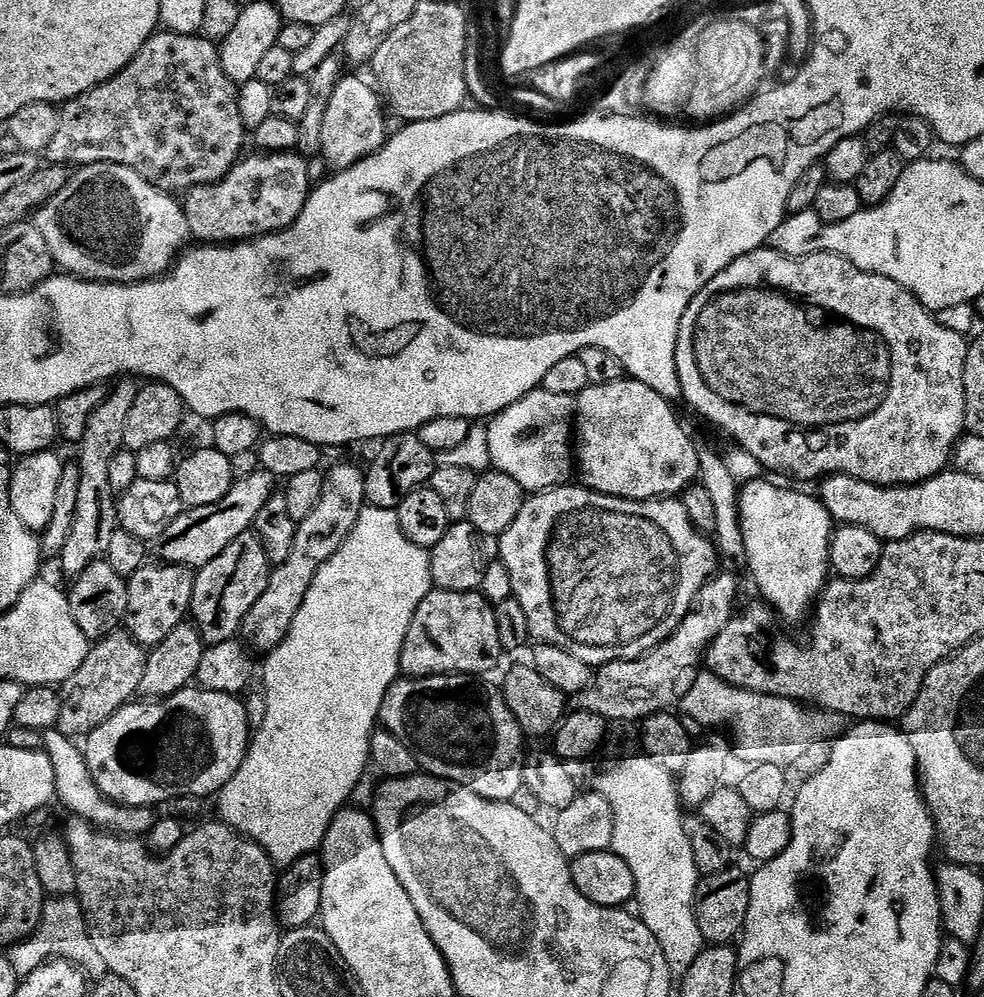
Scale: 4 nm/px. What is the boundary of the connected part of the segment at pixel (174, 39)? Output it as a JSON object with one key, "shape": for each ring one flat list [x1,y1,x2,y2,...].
{"shape":[[157,31,117,76,75,96,59,109,58,130,50,141,46,156,66,156,62,158,62,166,130,166,130,170,142,174,146,182,169,194,186,194,191,188,218,182,245,151,246,118,239,108,238,84,227,76,220,53,221,49,203,34]]}

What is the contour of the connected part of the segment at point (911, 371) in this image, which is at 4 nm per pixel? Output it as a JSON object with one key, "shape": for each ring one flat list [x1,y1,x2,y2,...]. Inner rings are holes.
{"shape":[[765,246,738,258,722,274,718,274,706,287,699,292,692,303,694,311,691,315,682,318,682,326,678,334,678,346,676,347,676,373,680,379,680,394,683,403,688,403,698,415,704,420,709,420,716,427,737,440,735,442,741,449,748,451,761,463,764,470,769,473,777,472,780,476,793,476,796,480,813,480,819,482,825,476,853,476,862,482,871,484,881,484,883,488,899,488,910,484,923,484,925,480,939,476,951,465,952,452,956,449,956,444,961,436,965,435,966,425,964,423,964,411,966,410,966,394,964,393,964,371,966,370,966,358,968,357,967,339,963,340,952,328,947,328,944,324,939,324,937,317,928,309,920,305,912,293,907,292,898,282,894,282,885,276,879,276,873,272,864,272,858,266,854,266,845,256,839,256,836,252,819,252,809,256,787,256,771,246]]}

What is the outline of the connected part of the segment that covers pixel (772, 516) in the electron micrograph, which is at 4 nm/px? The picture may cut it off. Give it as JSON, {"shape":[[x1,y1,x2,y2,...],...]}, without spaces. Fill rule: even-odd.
{"shape":[[761,478,745,483,740,489,740,521,748,559,746,568,752,571,765,596,761,597,781,621,789,625,807,621,830,580,828,559,834,521,824,503,815,495,807,496]]}

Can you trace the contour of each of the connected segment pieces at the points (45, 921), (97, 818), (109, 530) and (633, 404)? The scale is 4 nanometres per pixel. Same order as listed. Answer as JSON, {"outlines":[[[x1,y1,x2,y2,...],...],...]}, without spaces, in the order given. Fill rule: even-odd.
{"outlines":[[[51,897,44,906,39,927,24,941,13,945,8,952,17,977,25,978,30,973,54,959,77,964,89,979,98,981,109,971,102,954,95,949,89,934,87,916,77,897]],[[55,728,45,731,42,738,44,738,45,755,51,760,50,780,57,802,59,800,66,809,72,810,72,814,77,819,90,821,96,827,115,835,140,838,149,833,156,821,154,812,149,808,126,807,106,798,98,790,97,783,94,782,93,775,86,766,81,747,72,741,71,737,63,735,59,729]],[[124,380,119,384,121,385,107,393,105,401,90,416,83,440,78,446,80,472,74,530,70,532,70,539,58,557,58,563,70,578,75,578,86,566,106,554,110,539,118,529,118,500,110,485,109,471,114,456,124,448,126,421,140,389,132,380]],[[625,378,618,382,609,384,589,384,586,390,582,390,579,396,575,397,576,418,574,421,574,460,578,465,578,480,585,488,592,492,600,492,604,496,615,496,617,500,659,500,661,498,672,498,683,493,685,488,692,487,697,483,700,475,700,448,698,444,688,437,686,429,680,425,680,420,676,417,673,405,662,394,658,394,650,386,646,386,641,380]]]}

